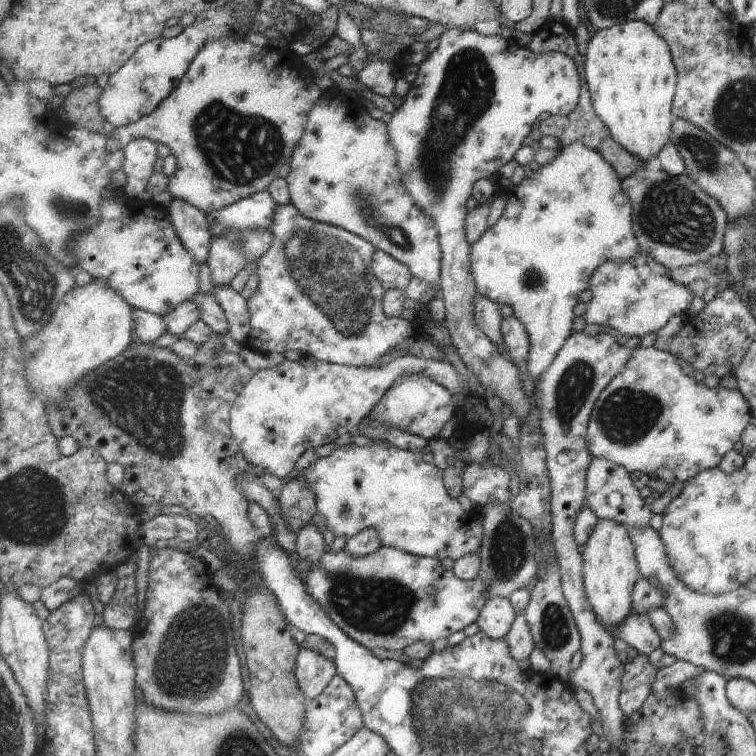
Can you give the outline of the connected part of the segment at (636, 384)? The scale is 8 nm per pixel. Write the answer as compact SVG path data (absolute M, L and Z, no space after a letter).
M635 348L618 376L607 384L598 397L586 425L586 441L592 458L601 458L621 466L627 473L643 472L665 484L689 481L693 476L718 466L721 458L733 449L752 416L743 396L721 386L706 388L697 384L673 355L655 348Z

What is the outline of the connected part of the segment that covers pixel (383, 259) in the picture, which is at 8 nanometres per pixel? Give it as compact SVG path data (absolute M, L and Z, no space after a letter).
M378 249L375 250L372 268L386 291L395 289L403 291L414 278L405 264L401 264L393 256Z

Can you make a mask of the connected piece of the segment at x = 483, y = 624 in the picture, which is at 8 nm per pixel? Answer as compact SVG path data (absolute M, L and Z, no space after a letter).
M508 598L489 599L479 616L478 628L490 638L505 639L518 616L518 611Z

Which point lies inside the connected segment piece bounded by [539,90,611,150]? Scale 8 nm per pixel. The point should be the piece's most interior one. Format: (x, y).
(582, 126)

